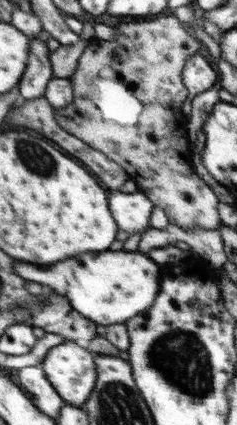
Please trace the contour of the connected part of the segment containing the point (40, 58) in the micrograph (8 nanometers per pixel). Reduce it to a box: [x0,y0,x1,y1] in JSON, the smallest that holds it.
[21,39,54,98]

